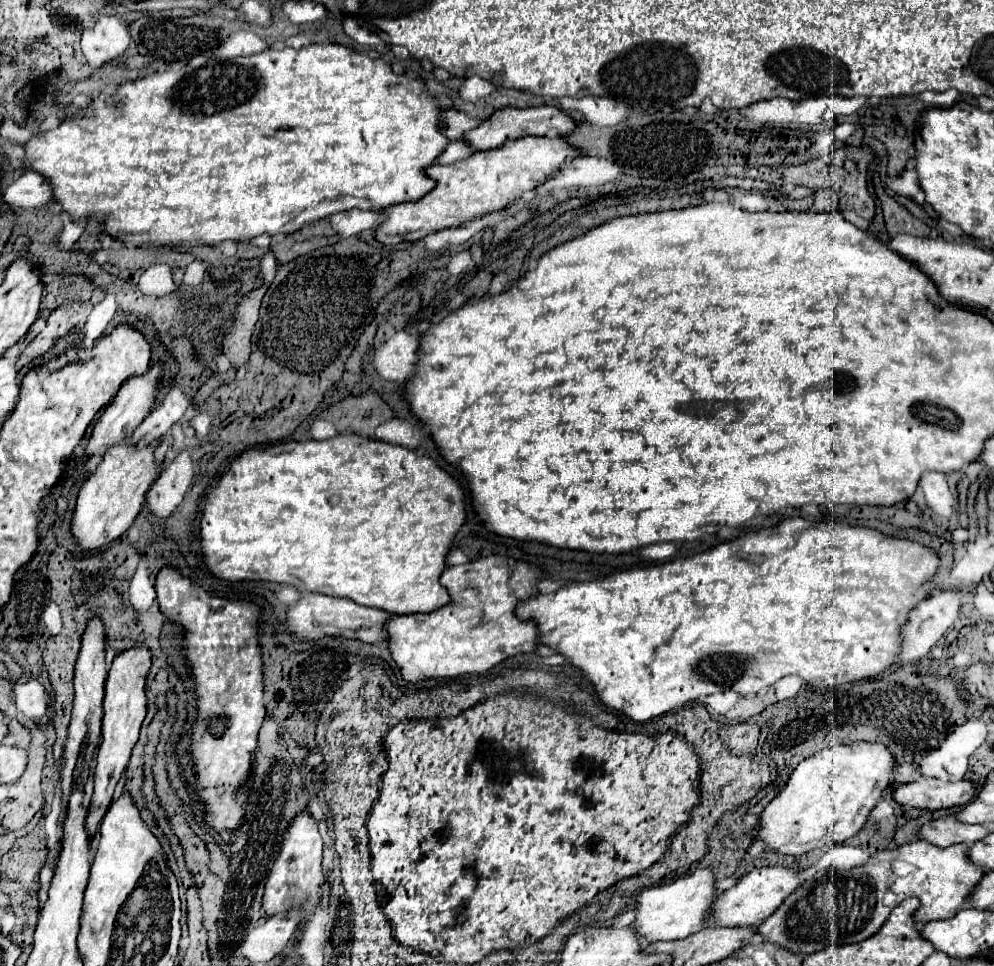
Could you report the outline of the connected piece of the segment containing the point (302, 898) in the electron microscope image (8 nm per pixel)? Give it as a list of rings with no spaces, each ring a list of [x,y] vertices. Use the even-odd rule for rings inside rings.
[[[298,812],[290,820],[288,828],[284,830],[280,854],[274,860],[268,880],[266,880],[266,892],[264,892],[264,900],[262,900],[264,916],[274,916],[284,910],[290,910],[294,904],[304,904],[306,916],[298,924],[298,928],[306,926],[306,922],[312,918],[312,912],[318,904],[318,886],[324,882],[322,868],[320,868],[322,846],[324,846],[324,838],[320,834],[320,820],[316,820],[312,814]]]

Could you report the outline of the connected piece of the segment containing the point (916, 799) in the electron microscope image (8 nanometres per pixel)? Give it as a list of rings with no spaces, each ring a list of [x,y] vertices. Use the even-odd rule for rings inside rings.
[[[922,778],[910,784],[902,784],[896,788],[894,798],[900,804],[914,806],[914,808],[952,808],[964,806],[976,796],[976,782],[972,780],[958,780],[958,782],[944,782],[938,778]]]

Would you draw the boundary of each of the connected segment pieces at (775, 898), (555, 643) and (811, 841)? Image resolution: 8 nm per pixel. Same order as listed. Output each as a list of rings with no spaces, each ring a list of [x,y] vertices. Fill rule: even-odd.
[[[772,866],[772,868],[756,868],[750,874],[742,876],[738,884],[730,890],[726,890],[722,896],[716,898],[712,904],[712,922],[720,926],[758,926],[762,924],[776,908],[790,896],[804,880],[800,878],[802,870],[794,870],[792,866]]]
[[[795,517],[785,519],[779,525],[777,523],[764,532],[748,534],[744,538],[732,540],[728,544],[720,544],[708,552],[700,552],[700,554],[694,554],[688,558],[676,558],[676,560],[664,562],[660,566],[658,564],[636,566],[630,570],[610,574],[602,580],[572,582],[566,588],[560,588],[558,592],[528,598],[526,602],[522,602],[516,608],[516,614],[524,620],[530,620],[530,618],[536,620],[538,630],[544,636],[542,638],[544,646],[550,646],[556,652],[564,654],[572,666],[580,668],[584,672],[584,676],[594,684],[600,700],[608,708],[624,712],[634,722],[648,722],[648,720],[652,720],[664,712],[670,712],[674,708],[684,706],[686,702],[692,702],[700,696],[708,696],[714,692],[734,690],[742,696],[756,694],[762,688],[772,686],[774,682],[778,682],[782,676],[788,676],[788,674],[802,676],[814,688],[828,688],[828,686],[838,686],[844,682],[867,680],[880,674],[880,672],[886,672],[890,666],[894,666],[894,662],[896,662],[894,656],[900,654],[902,628],[906,624],[908,612],[914,606],[918,606],[922,600],[928,598],[928,592],[924,592],[924,582],[930,582],[936,576],[938,568],[940,568],[940,558],[938,558],[936,550],[923,546],[920,542],[894,538],[894,536],[888,536],[888,534],[878,532],[874,528],[840,524],[836,520],[826,520],[826,522],[816,524],[816,522]]]
[[[872,742],[838,744],[802,760],[786,788],[762,812],[758,838],[764,840],[770,850],[798,856],[856,836],[882,798],[882,792],[894,782],[896,766],[896,756],[892,756],[884,744]]]

